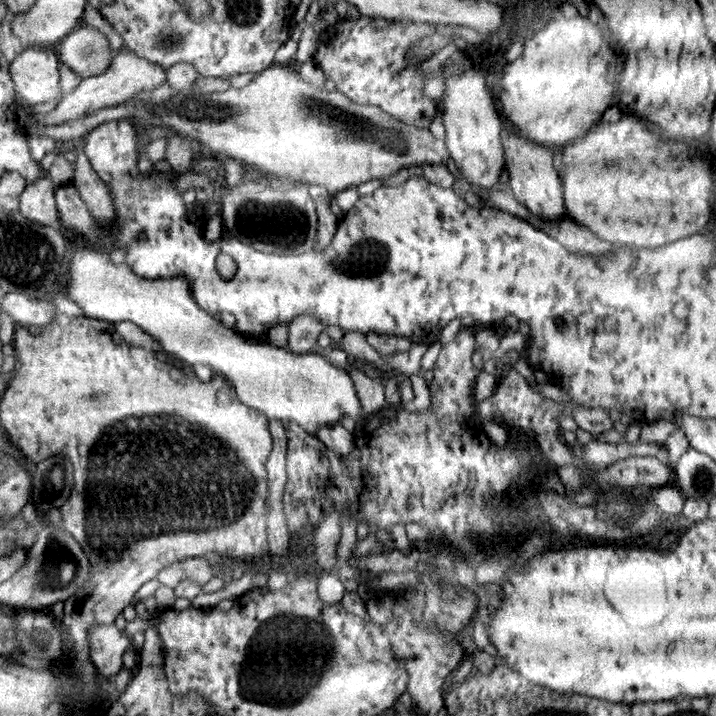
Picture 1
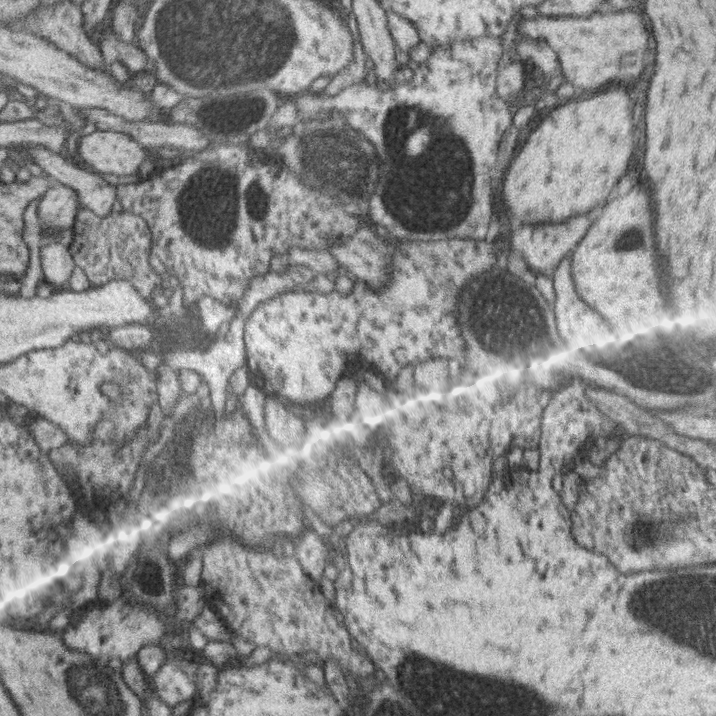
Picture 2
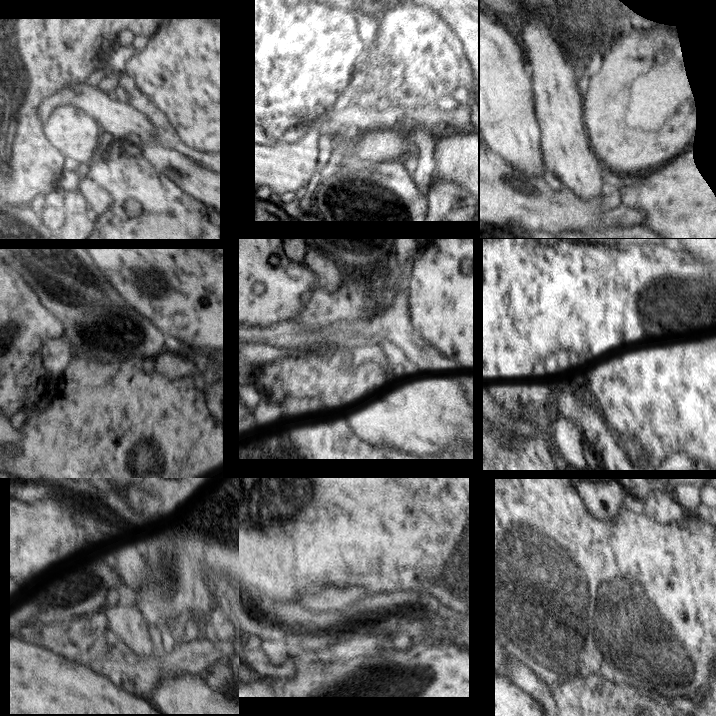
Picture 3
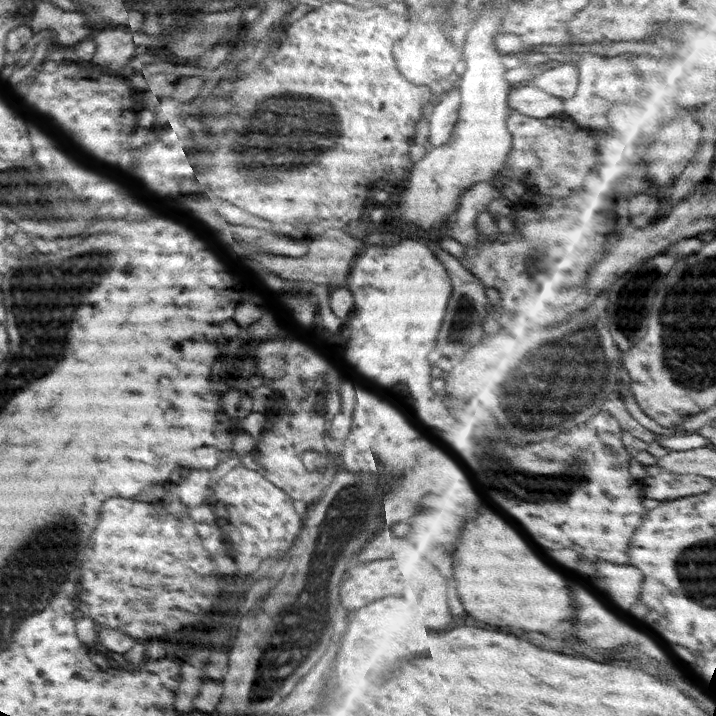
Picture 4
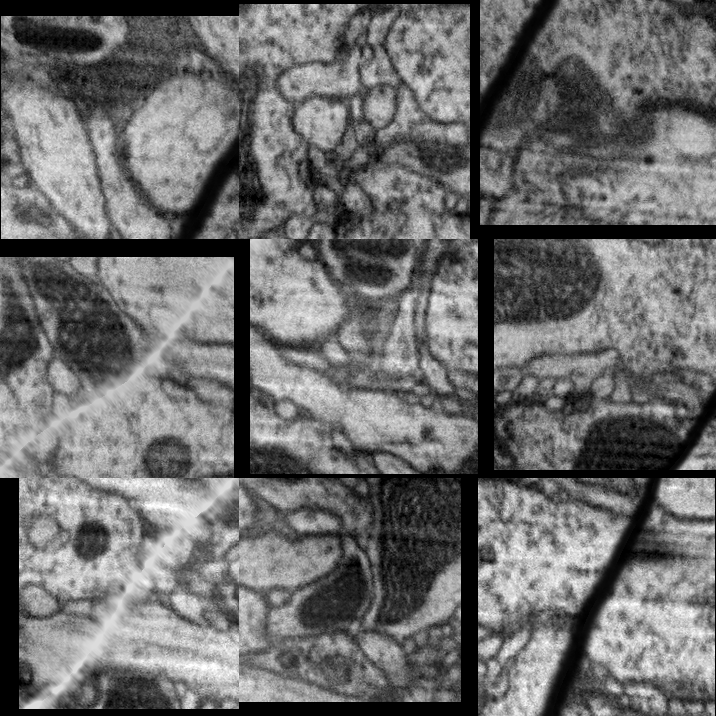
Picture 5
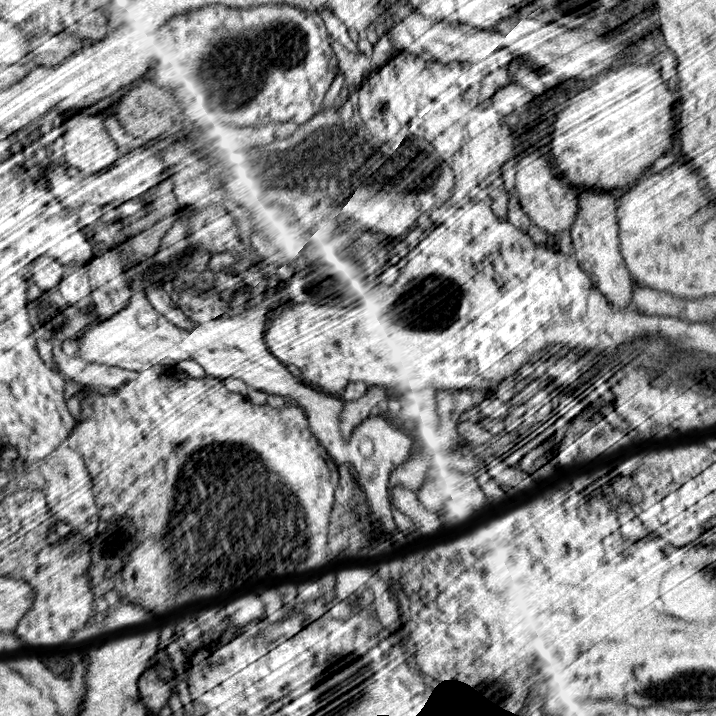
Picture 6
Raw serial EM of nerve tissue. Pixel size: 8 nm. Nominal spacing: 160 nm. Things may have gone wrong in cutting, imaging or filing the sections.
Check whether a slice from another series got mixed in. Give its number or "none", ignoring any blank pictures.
none

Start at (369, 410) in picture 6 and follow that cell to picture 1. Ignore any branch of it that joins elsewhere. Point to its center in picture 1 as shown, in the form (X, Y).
(304, 332)

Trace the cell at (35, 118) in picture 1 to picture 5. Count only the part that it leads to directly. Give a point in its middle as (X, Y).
(411, 123)

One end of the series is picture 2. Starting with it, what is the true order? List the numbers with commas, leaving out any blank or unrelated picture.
2, 4, 6, 1, 5, 3

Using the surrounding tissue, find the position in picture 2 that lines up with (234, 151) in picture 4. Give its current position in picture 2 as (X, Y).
(263, 542)

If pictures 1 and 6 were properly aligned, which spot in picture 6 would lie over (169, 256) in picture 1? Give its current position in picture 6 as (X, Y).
(241, 311)

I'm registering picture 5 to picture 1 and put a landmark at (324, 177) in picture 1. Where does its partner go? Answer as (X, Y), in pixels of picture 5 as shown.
(181, 694)

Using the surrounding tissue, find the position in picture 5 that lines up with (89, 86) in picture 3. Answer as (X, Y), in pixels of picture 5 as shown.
(341, 68)

